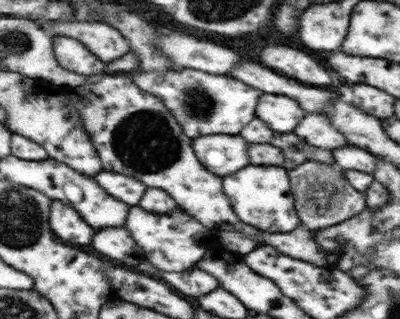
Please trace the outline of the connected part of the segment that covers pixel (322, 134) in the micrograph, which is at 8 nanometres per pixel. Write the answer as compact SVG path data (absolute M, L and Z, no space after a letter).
M312 115L300 123L300 131L294 131L304 142L321 147L322 149L336 149L346 145L347 141L340 135L338 129L332 129L332 123L326 115Z

